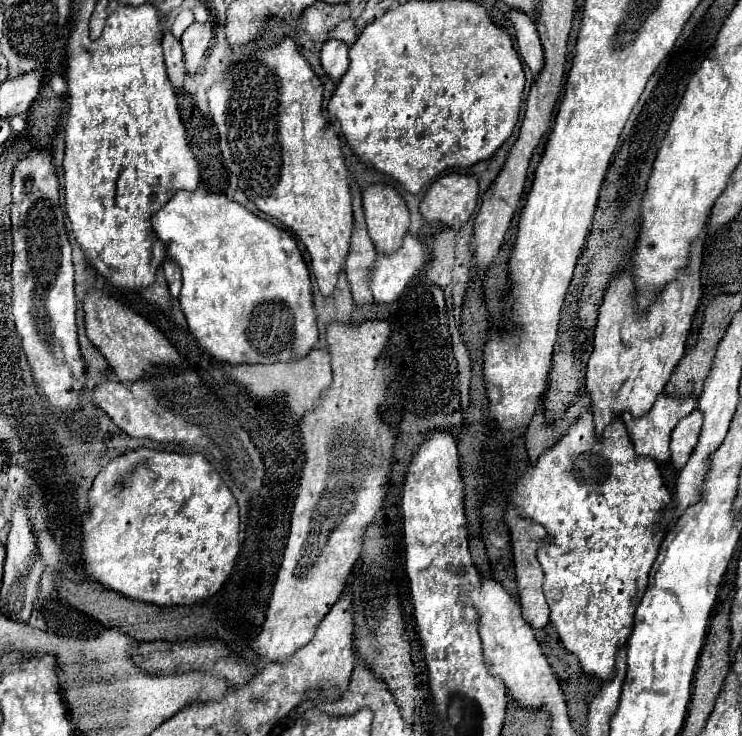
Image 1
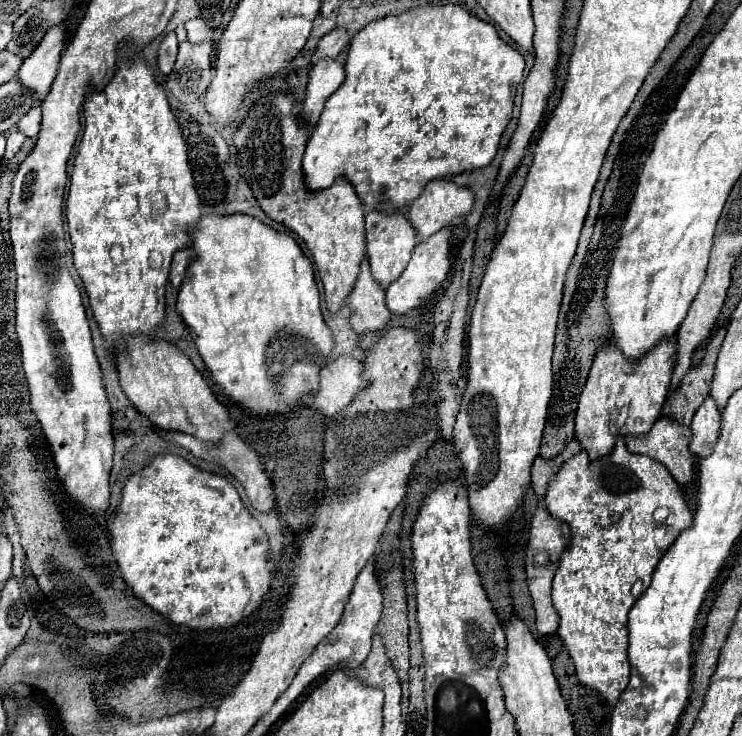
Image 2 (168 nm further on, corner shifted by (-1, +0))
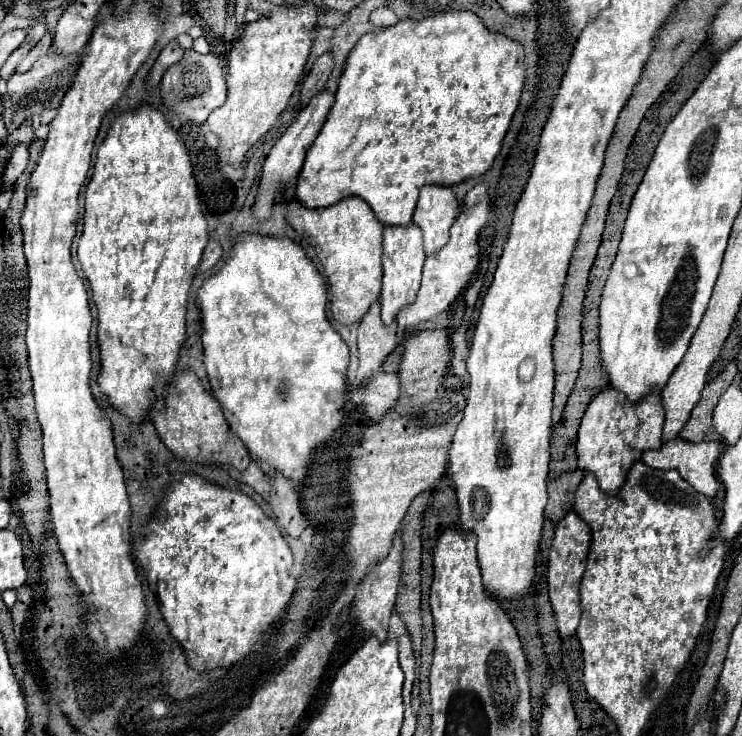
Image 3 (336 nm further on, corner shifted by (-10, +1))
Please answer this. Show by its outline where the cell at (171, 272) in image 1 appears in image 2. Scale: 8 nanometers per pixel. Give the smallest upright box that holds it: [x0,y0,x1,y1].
[170,249,196,289]

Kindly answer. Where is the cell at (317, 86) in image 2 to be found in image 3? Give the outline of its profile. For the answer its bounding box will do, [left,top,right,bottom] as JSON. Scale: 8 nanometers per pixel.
[253,86,335,220]

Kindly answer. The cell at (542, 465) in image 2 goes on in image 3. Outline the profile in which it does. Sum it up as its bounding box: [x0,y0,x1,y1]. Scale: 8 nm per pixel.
[545,468,583,522]

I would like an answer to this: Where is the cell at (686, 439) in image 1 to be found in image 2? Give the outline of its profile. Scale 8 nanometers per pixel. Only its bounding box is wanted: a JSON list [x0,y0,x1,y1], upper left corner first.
[690,397,722,457]

